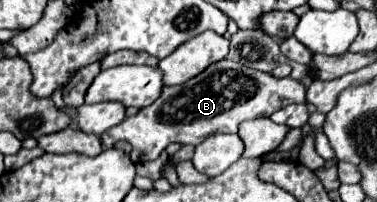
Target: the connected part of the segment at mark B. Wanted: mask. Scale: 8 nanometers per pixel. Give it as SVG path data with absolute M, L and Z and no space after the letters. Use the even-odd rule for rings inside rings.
M222 59L206 67L194 79L182 85L164 85L162 95L148 107L142 107L136 115L126 117L120 125L100 135L104 147L112 147L116 141L128 141L132 145L132 161L154 161L170 143L198 145L214 133L236 133L238 123L254 117L270 117L290 103L304 103L306 89L300 81L290 77L276 79L270 73L242 67L230 59Z

